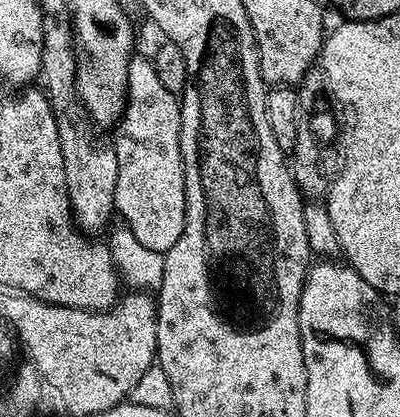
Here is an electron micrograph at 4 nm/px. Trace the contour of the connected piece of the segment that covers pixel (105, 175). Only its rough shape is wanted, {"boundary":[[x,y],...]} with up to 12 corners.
{"boundary":[[68,20],[45,22],[39,81],[82,234],[114,220],[119,163],[77,100]]}

